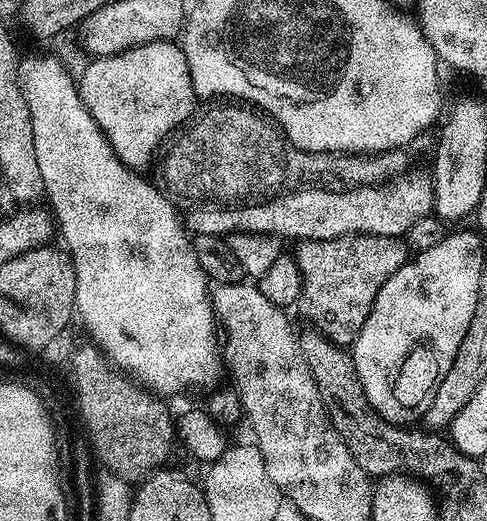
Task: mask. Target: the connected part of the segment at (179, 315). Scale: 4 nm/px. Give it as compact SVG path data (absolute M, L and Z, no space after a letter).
M36 53L33 57L21 56L18 61L18 84L20 94L24 96L26 107L30 111L30 127L34 131L34 152L38 158L38 167L42 174L44 184L44 197L50 206L50 212L58 226L60 235L64 235L63 244L66 252L72 256L76 267L76 307L78 317L84 320L92 338L105 352L109 360L126 370L133 378L139 379L147 388L160 395L176 393L179 389L188 389L191 385L217 384L216 376L222 373L222 361L218 356L218 322L212 311L210 300L210 282L198 263L198 255L194 255L192 246L193 238L190 236L185 222L176 214L176 209L171 200L151 180L148 181L137 170L129 169L118 159L118 155L112 149L106 139L106 135L98 127L98 123L92 117L92 112L84 105L84 99L80 96L80 87L77 78L71 68L64 65L56 57L48 53Z

